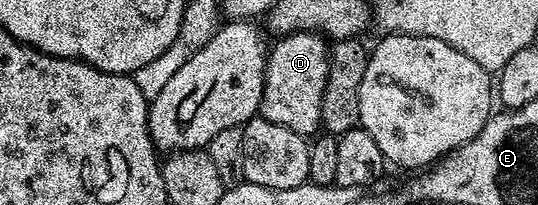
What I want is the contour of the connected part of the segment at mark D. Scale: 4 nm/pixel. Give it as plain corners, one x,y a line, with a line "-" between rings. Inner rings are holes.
291,33
287,37
278,38
270,46
267,56
263,98
259,104
258,116
269,119
269,123
281,123
281,127
289,127
289,131
297,131
301,136
310,138
316,132
314,129
320,128
323,119
323,92
327,82
328,64
329,45
319,34

